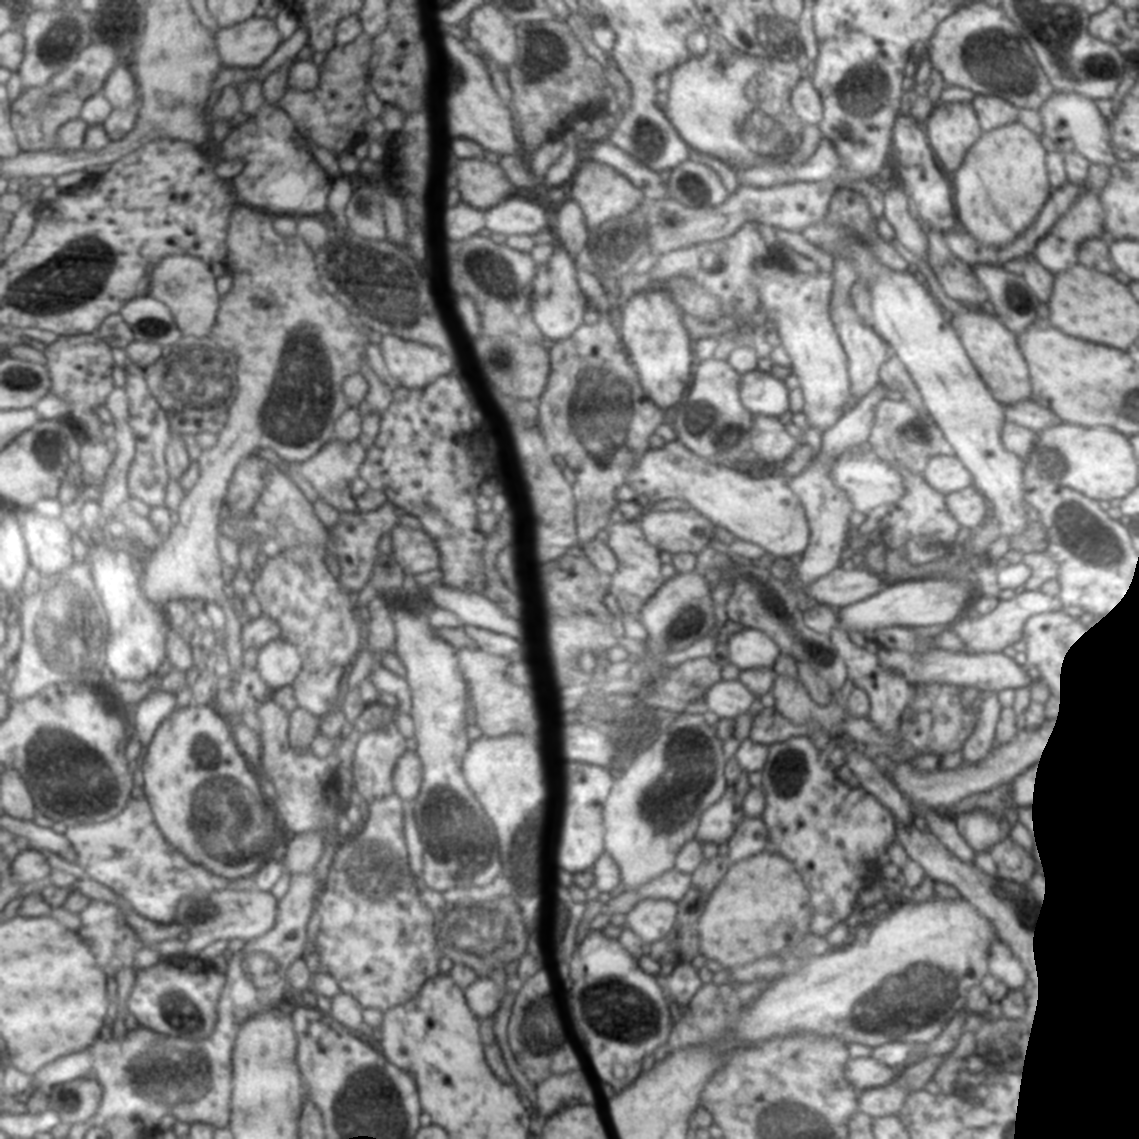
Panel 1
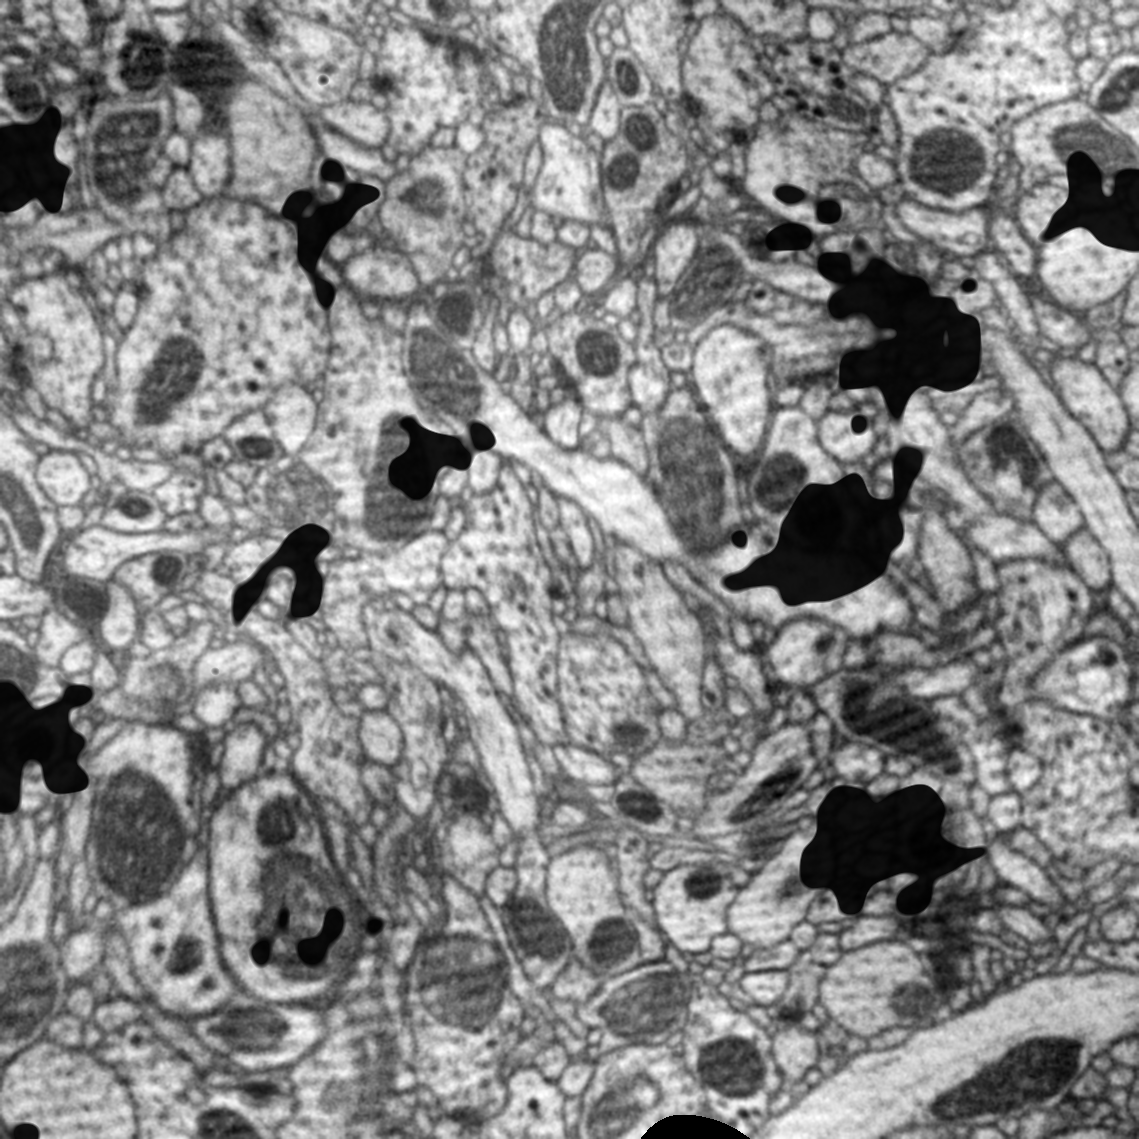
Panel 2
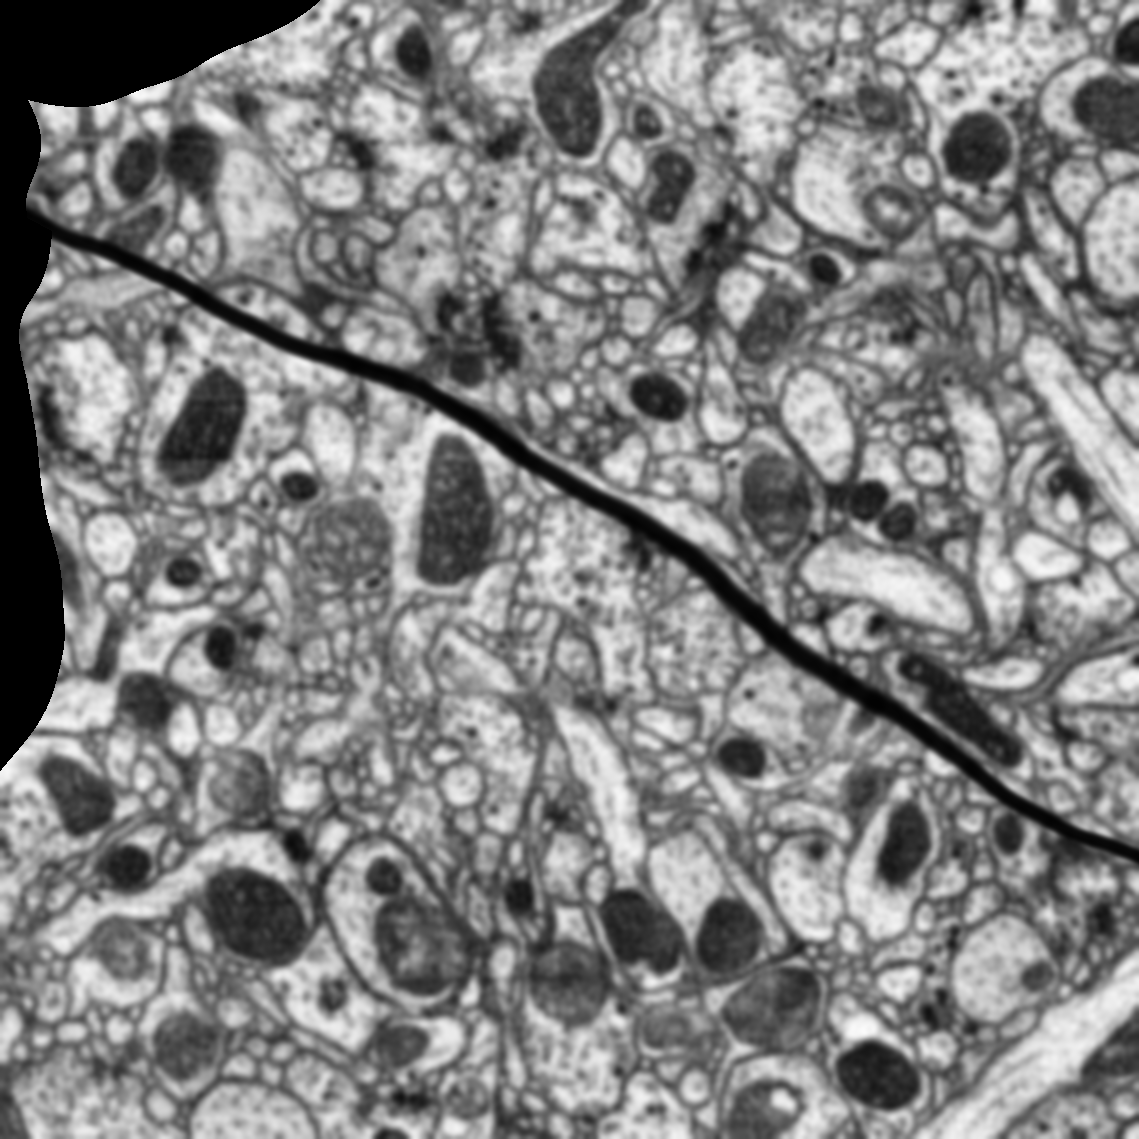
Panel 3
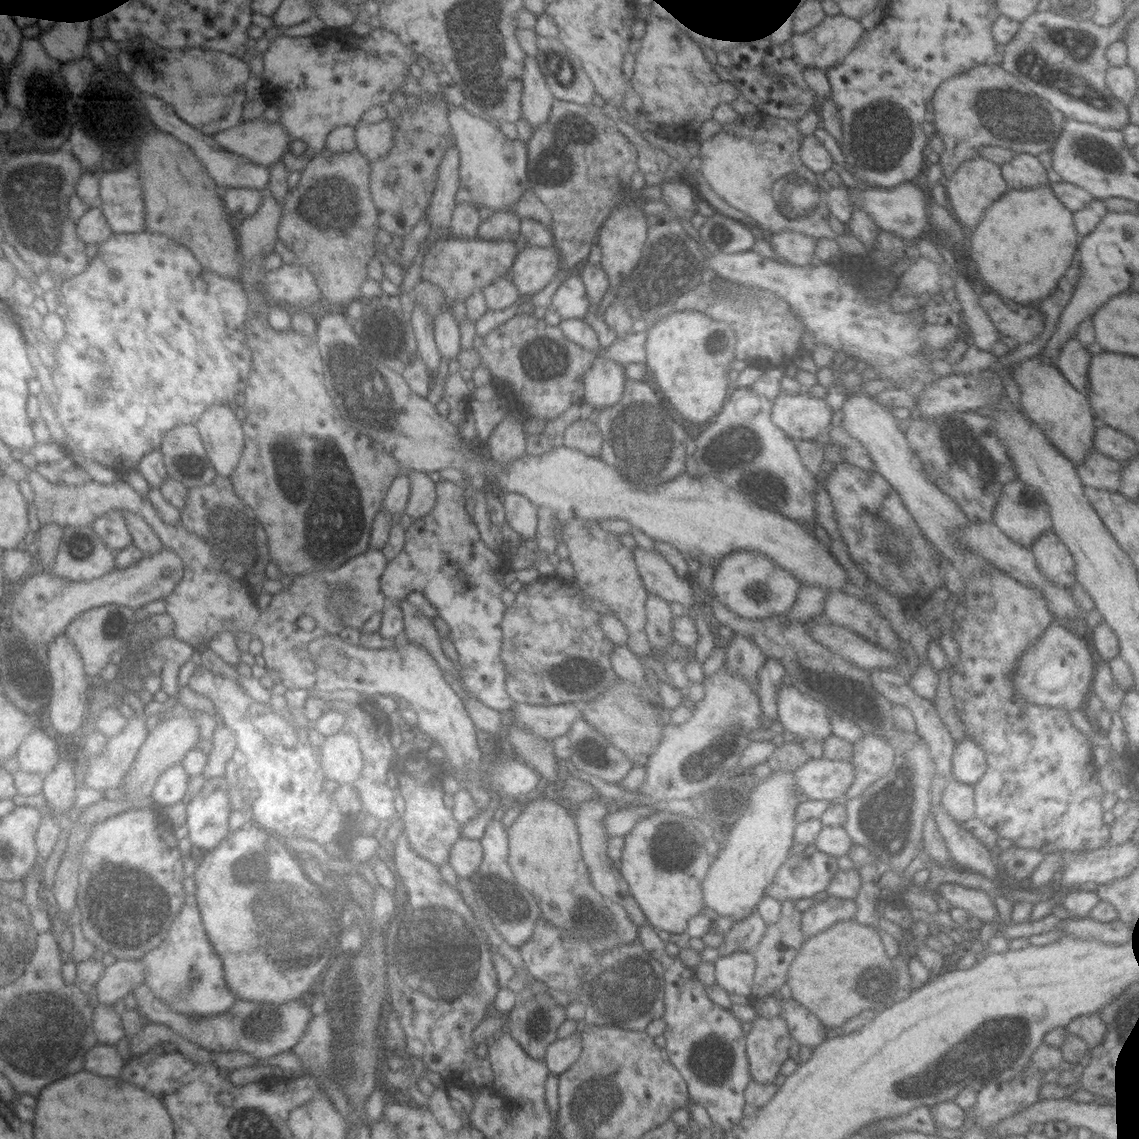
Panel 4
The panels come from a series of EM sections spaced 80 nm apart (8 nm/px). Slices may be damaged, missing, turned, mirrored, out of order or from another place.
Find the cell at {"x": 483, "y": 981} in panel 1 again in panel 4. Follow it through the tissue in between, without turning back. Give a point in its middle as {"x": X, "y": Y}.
{"x": 559, "y": 1056}

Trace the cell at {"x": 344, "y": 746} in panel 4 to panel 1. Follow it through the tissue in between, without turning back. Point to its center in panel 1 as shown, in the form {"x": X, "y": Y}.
{"x": 278, "y": 664}

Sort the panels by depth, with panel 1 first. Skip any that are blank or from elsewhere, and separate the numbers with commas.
1, 3, 2, 4

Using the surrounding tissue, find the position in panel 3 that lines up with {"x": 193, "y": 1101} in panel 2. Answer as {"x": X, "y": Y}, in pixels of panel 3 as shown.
{"x": 365, "y": 1123}

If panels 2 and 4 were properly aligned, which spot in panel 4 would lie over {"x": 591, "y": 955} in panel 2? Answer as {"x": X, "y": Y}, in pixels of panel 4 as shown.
{"x": 564, "y": 929}

